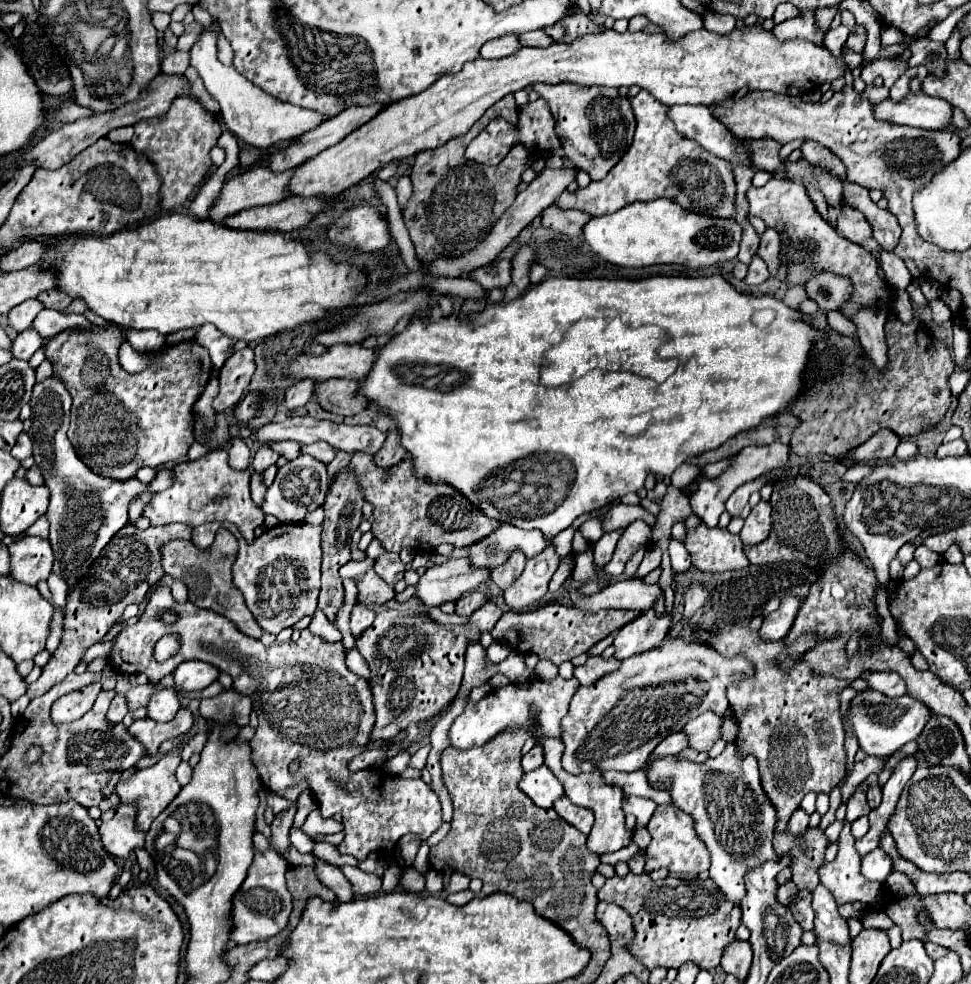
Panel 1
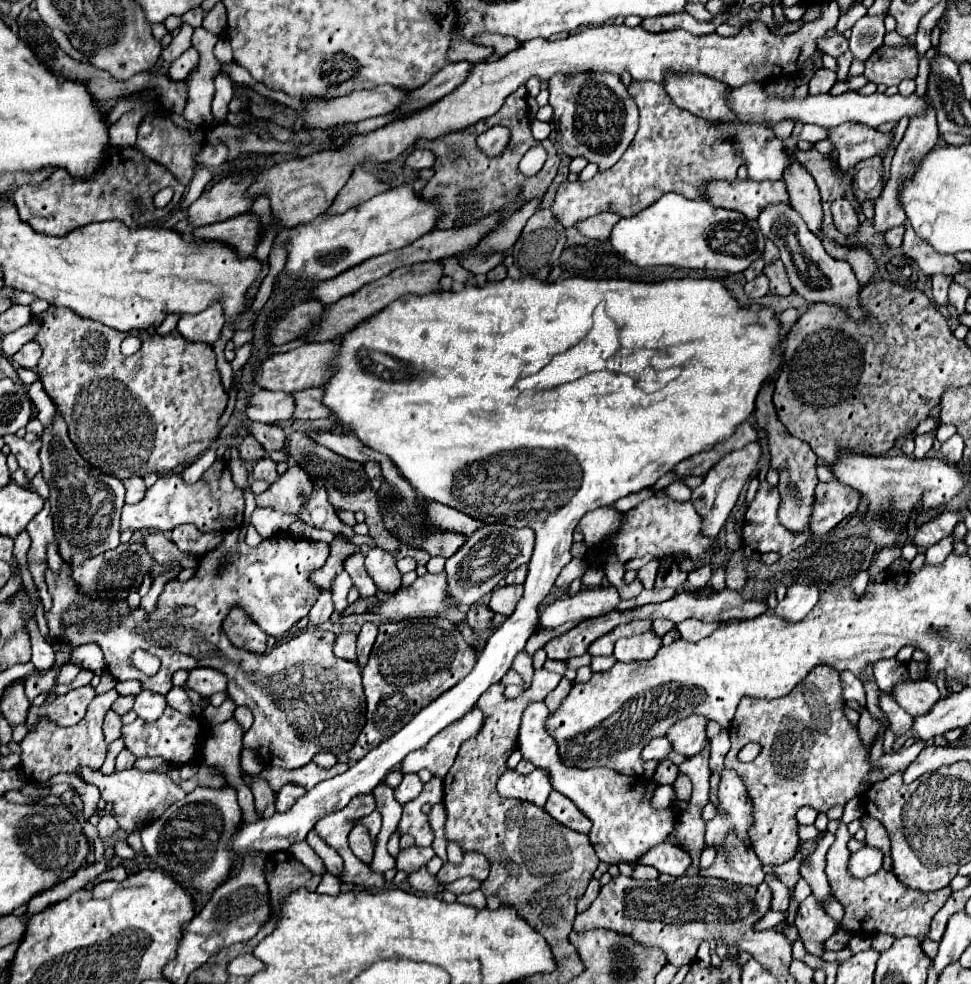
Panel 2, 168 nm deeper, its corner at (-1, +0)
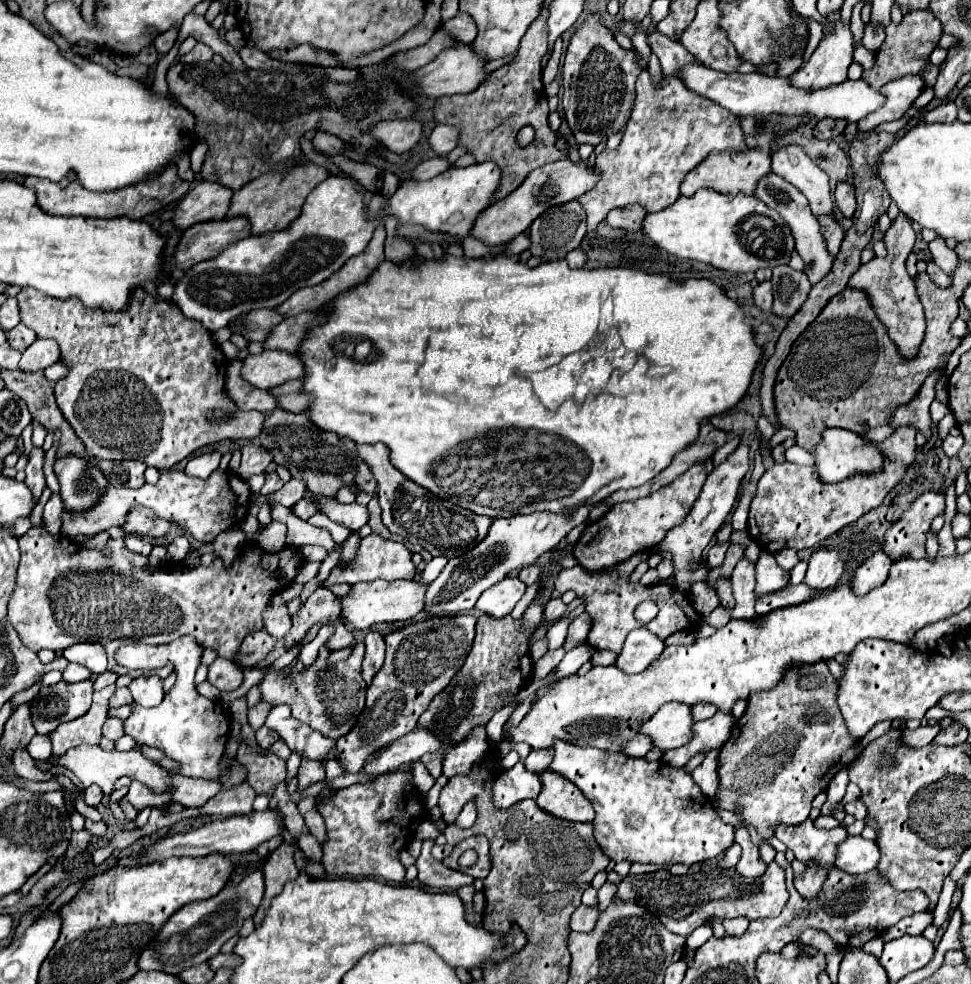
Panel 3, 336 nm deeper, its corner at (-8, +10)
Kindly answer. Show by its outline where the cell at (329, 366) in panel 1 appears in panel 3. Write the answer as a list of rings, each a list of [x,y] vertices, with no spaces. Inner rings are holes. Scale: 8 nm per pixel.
[[[263,350],[259,356],[247,356],[243,360],[243,378],[257,388],[275,388],[285,384],[281,378],[305,378],[303,360],[297,352],[279,352],[279,350]]]

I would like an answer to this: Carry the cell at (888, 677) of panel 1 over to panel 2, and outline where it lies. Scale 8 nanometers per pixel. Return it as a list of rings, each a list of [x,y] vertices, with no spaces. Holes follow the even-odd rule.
[[[928,678],[916,680],[916,682],[902,682],[894,690],[894,700],[910,714],[920,716],[928,714],[932,710],[934,702],[940,700],[942,694],[934,682],[928,682]]]

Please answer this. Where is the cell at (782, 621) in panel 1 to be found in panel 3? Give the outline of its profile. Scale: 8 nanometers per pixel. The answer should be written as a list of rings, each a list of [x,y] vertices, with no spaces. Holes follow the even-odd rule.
[[[817,550],[809,558],[803,584],[813,590],[833,588],[843,576],[843,560],[835,550]]]

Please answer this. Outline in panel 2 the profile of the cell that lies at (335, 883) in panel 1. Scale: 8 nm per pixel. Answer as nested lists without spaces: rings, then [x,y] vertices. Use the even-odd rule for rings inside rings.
[[[306,840],[292,844],[290,852],[292,852],[294,858],[298,858],[310,872],[314,872],[314,874],[324,874],[324,864],[322,864],[322,860],[320,860],[318,854],[308,846]]]

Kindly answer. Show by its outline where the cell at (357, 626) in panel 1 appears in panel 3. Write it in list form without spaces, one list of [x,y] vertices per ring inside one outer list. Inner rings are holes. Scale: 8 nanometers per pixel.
[[[367,632],[365,636],[365,658],[363,658],[363,668],[361,674],[367,684],[371,684],[371,678],[375,672],[383,666],[383,656],[385,656],[385,642],[379,632]]]

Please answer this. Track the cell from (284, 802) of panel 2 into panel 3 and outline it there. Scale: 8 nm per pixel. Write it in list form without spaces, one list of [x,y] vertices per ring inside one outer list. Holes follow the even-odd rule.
[[[303,758],[301,760],[301,766],[299,766],[299,774],[297,774],[297,788],[299,790],[305,790],[307,786],[319,782],[325,778],[325,768],[321,766],[321,760],[307,760]]]

